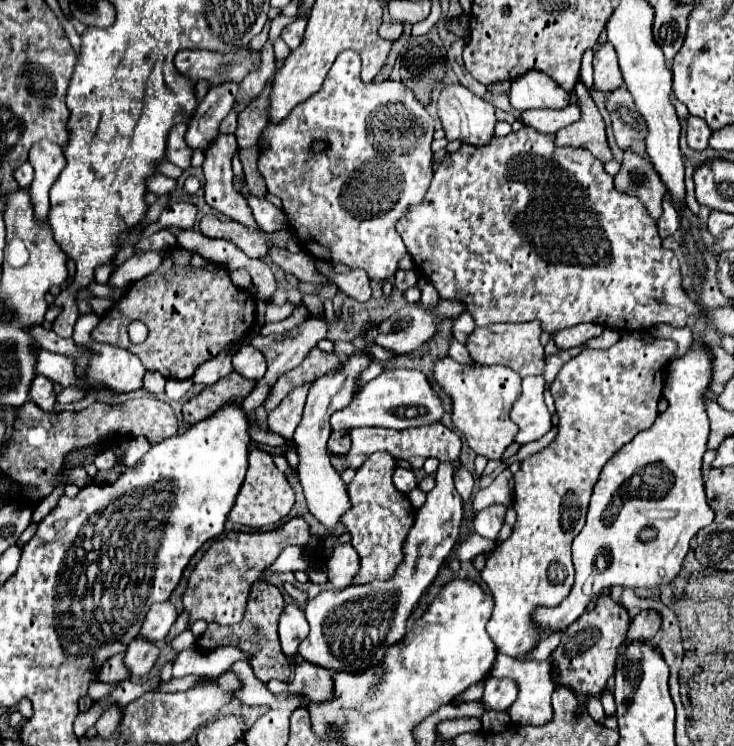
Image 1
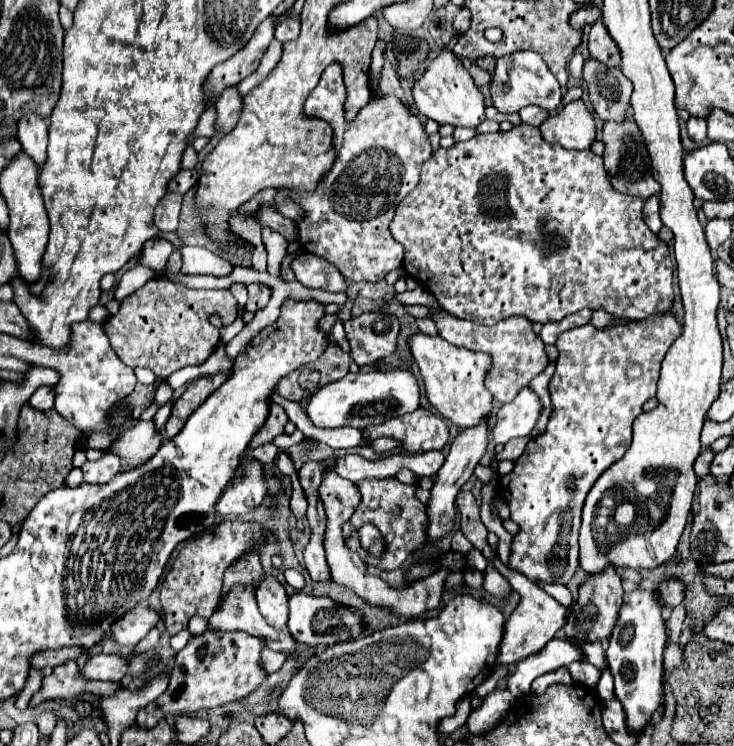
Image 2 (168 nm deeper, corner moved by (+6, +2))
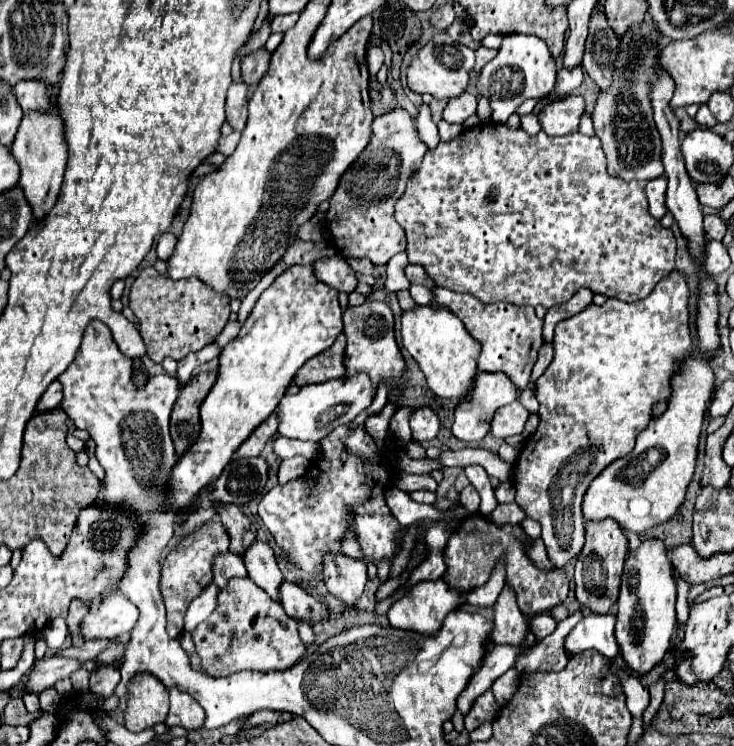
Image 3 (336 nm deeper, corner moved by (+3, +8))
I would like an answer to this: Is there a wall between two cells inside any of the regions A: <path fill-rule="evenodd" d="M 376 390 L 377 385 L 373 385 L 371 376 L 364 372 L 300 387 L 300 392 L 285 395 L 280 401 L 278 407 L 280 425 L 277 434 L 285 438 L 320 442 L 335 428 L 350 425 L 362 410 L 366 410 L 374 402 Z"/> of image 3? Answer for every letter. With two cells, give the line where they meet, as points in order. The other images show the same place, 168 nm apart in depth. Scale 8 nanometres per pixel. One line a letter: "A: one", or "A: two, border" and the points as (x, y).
A: one

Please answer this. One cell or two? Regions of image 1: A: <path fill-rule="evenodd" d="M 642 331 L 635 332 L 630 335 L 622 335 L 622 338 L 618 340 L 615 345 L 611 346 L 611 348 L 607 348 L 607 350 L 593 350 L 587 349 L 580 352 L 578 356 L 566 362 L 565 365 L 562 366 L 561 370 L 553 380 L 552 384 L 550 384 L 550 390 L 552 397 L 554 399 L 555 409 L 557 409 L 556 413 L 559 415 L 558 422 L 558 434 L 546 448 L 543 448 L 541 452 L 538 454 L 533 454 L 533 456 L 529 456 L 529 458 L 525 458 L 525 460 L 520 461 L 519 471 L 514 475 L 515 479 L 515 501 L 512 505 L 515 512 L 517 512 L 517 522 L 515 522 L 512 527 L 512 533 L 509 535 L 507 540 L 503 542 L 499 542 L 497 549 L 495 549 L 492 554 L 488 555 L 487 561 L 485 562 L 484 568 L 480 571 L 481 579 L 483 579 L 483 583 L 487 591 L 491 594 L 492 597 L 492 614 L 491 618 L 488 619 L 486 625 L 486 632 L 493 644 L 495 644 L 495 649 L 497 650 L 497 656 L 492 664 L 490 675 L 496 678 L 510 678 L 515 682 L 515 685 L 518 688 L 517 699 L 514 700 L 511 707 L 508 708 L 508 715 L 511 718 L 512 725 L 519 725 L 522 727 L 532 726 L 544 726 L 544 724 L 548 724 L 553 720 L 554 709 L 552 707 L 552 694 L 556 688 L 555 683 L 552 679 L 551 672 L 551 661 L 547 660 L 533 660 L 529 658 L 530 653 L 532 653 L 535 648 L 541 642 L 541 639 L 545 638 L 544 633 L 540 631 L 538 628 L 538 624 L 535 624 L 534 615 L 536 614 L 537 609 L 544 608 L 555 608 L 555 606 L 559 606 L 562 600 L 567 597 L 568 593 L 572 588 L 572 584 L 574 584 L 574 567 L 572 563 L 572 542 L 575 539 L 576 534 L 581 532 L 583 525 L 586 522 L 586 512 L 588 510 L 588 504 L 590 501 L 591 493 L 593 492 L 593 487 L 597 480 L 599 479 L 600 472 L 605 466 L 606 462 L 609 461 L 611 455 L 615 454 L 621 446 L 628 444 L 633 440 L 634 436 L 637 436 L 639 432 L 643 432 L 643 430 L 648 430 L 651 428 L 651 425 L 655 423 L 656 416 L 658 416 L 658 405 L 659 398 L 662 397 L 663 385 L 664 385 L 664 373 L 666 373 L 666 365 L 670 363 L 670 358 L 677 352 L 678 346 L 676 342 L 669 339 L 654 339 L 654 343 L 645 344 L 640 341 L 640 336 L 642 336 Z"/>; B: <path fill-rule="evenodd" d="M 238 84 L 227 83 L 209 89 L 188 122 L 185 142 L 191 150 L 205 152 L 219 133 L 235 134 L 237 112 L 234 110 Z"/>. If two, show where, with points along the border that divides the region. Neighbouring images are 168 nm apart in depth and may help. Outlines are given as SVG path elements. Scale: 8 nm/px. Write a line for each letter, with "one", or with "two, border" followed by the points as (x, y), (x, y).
A: two, border (497, 653), (515, 658), (528, 658)
B: two, border (233, 107), (220, 121), (218, 125), (220, 132)

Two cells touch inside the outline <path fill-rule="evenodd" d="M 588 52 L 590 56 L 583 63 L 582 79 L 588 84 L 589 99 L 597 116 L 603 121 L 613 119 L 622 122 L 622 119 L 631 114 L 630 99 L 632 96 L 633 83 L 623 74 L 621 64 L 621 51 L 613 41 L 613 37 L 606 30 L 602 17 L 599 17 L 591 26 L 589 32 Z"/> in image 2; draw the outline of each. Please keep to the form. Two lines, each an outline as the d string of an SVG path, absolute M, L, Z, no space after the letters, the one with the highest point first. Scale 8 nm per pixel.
M599 17L591 26L589 32L588 52L593 58L605 63L609 67L620 67L621 51L613 41L613 37L606 30L602 17Z
M590 55L583 63L582 79L588 84L589 99L597 116L603 121L622 119L631 114L633 83L621 67L609 67Z

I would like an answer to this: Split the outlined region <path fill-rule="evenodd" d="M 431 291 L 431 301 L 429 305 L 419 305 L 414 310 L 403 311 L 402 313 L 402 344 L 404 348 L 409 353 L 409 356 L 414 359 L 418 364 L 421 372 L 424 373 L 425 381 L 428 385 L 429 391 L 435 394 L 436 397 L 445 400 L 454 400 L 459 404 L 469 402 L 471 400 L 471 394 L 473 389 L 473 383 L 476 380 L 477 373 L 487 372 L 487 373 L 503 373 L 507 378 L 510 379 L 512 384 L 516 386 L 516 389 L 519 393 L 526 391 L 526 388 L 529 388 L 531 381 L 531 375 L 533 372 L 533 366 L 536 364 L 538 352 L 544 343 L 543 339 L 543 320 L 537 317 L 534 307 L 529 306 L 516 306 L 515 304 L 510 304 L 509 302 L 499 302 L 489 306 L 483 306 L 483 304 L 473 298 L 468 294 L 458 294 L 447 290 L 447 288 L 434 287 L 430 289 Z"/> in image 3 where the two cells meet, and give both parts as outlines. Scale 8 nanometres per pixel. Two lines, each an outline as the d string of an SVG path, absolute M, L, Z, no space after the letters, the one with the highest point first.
M434 287L430 289L431 301L429 307L448 309L449 312L455 313L460 321L464 323L466 331L472 335L477 342L481 344L481 354L478 359L478 371L487 373L503 373L516 386L519 393L529 388L533 366L536 364L538 352L544 343L543 339L543 320L537 317L534 307L516 306L509 302L499 302L489 306L483 304L468 294L458 294L447 290L447 288Z
M419 305L402 313L402 344L409 356L424 373L429 391L436 397L454 400L459 404L469 402L478 371L481 344L466 331L464 323L448 309L435 309Z

